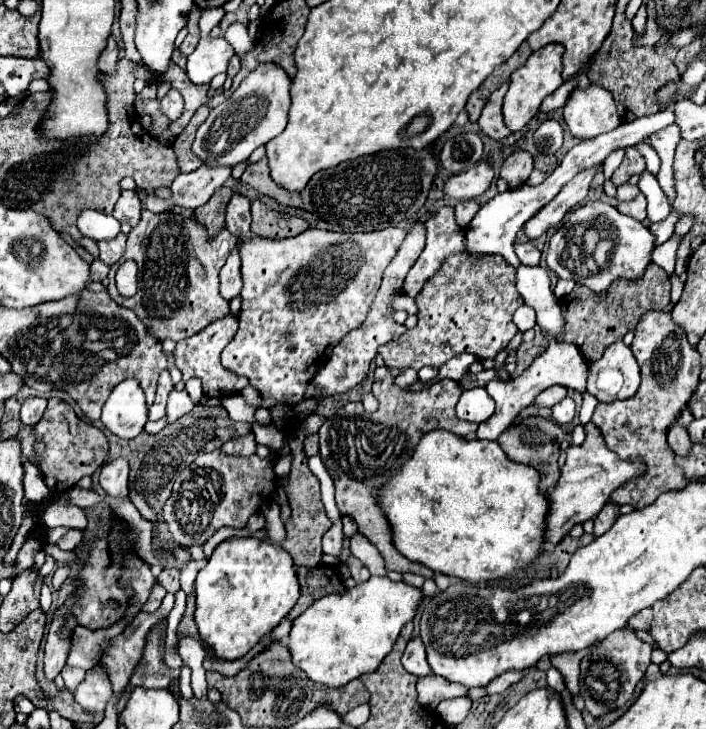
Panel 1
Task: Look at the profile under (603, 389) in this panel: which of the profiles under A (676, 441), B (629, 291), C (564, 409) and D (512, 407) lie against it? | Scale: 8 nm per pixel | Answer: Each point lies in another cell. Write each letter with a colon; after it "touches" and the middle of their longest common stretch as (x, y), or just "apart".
A: apart
B: touches (605, 349)
C: apart
D: touches (587, 375)

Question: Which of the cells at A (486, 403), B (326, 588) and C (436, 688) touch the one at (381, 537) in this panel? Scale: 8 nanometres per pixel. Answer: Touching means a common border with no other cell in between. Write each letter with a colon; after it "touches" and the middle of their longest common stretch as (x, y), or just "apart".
A: touches (458, 416)
B: apart
C: apart

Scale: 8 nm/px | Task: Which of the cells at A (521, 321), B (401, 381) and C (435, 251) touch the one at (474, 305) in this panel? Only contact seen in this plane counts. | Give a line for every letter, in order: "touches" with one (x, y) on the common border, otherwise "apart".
A: touches (513, 315)
B: touches (408, 368)
C: touches (439, 269)

